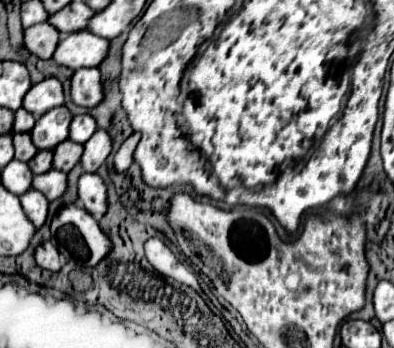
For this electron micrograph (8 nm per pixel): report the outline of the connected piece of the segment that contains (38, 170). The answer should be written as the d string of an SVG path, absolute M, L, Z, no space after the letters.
M39 150L37 156L29 162L33 174L43 174L47 170L51 170L53 166L53 152L51 150Z

